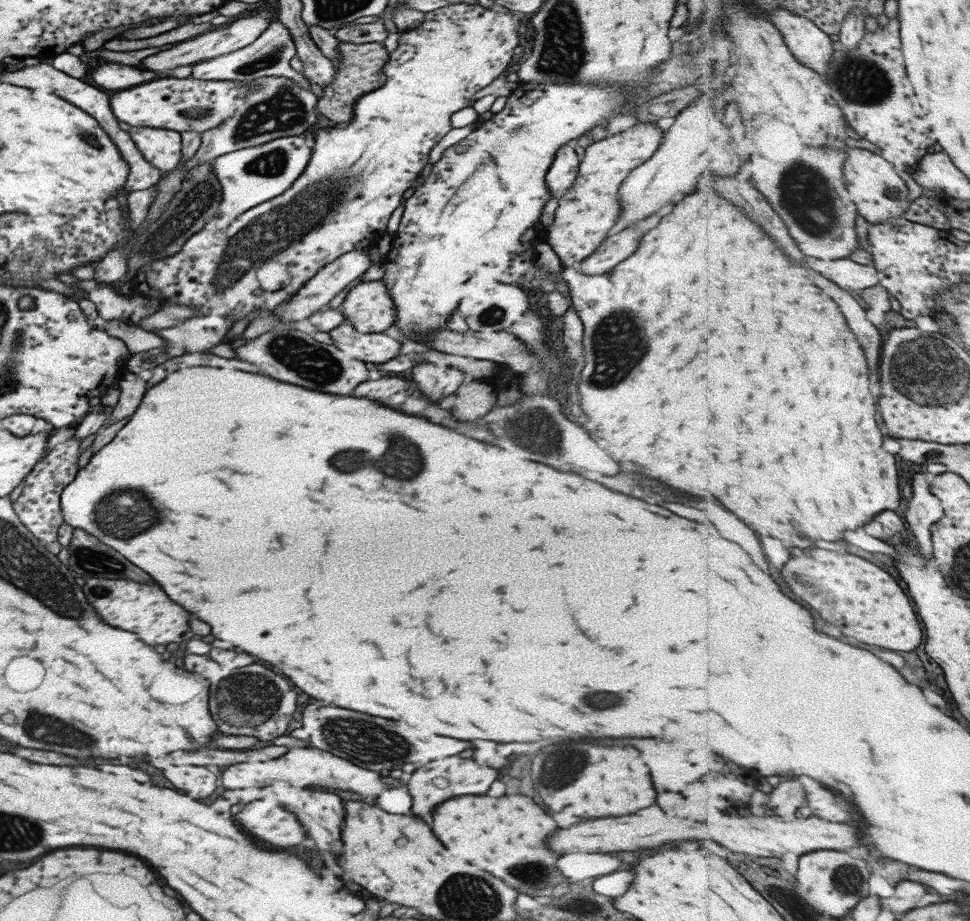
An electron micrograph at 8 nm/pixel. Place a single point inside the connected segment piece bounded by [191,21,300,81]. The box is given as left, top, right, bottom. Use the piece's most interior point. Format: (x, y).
(269, 55)

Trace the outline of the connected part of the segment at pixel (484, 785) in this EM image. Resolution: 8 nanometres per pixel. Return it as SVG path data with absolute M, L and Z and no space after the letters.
M448 756L448 758L442 758L442 760L430 762L426 766L420 766L412 774L412 778L408 782L410 794L414 798L412 812L416 816L424 816L424 814L430 814L444 800L450 800L454 796L462 796L462 794L486 794L486 790L496 780L496 776L498 776L498 772L494 768L478 764L472 758L460 758L460 756Z

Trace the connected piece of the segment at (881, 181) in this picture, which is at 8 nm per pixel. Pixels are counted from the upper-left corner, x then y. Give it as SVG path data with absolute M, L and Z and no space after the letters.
M852 148L851 157L846 163L848 182L851 182L852 192L860 198L860 202L868 200L870 204L860 208L860 214L864 214L870 222L874 224L882 224L886 220L894 220L894 218L906 217L907 212L911 210L914 200L912 200L912 192L910 186L906 184L906 180L900 177L900 172L896 170L894 163L889 162L881 154L864 148Z

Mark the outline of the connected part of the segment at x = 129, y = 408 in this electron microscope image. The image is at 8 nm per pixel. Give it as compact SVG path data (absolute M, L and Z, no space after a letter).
M127 368L123 370L119 380L119 400L114 408L108 410L109 426L134 414L134 410L138 409L144 393L148 390L147 384L147 375L130 372Z

